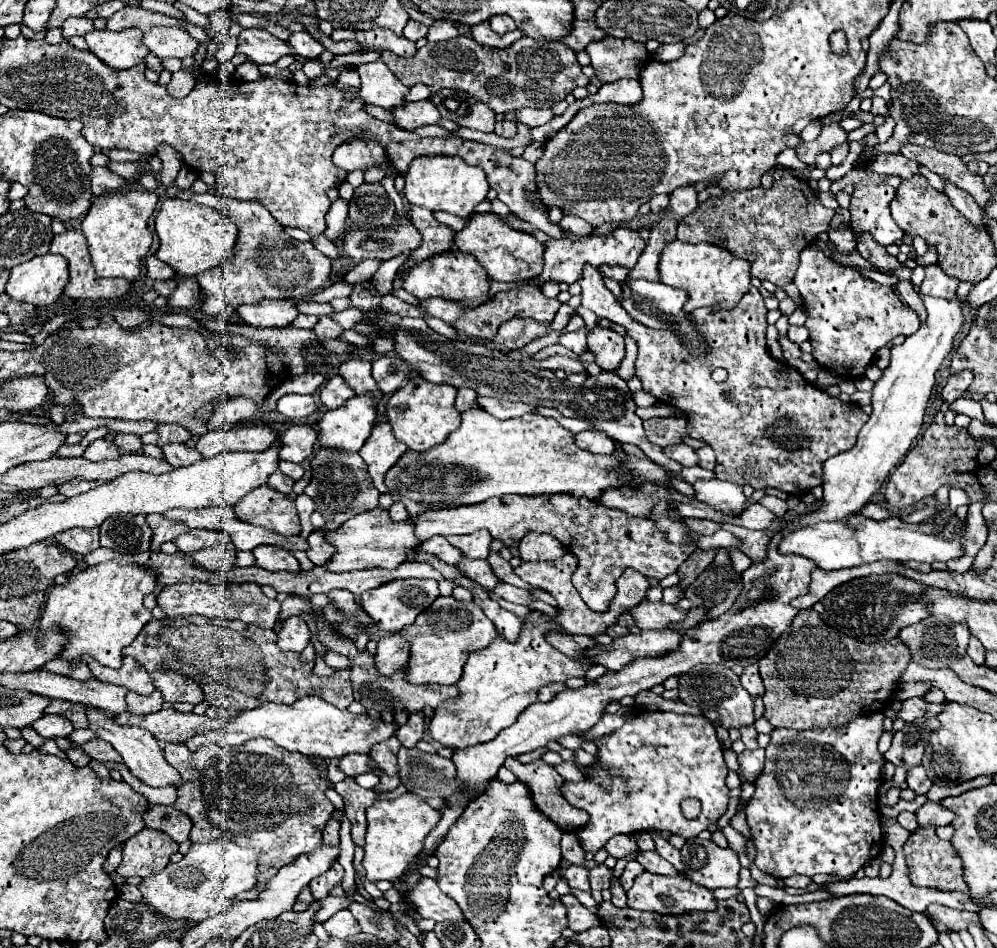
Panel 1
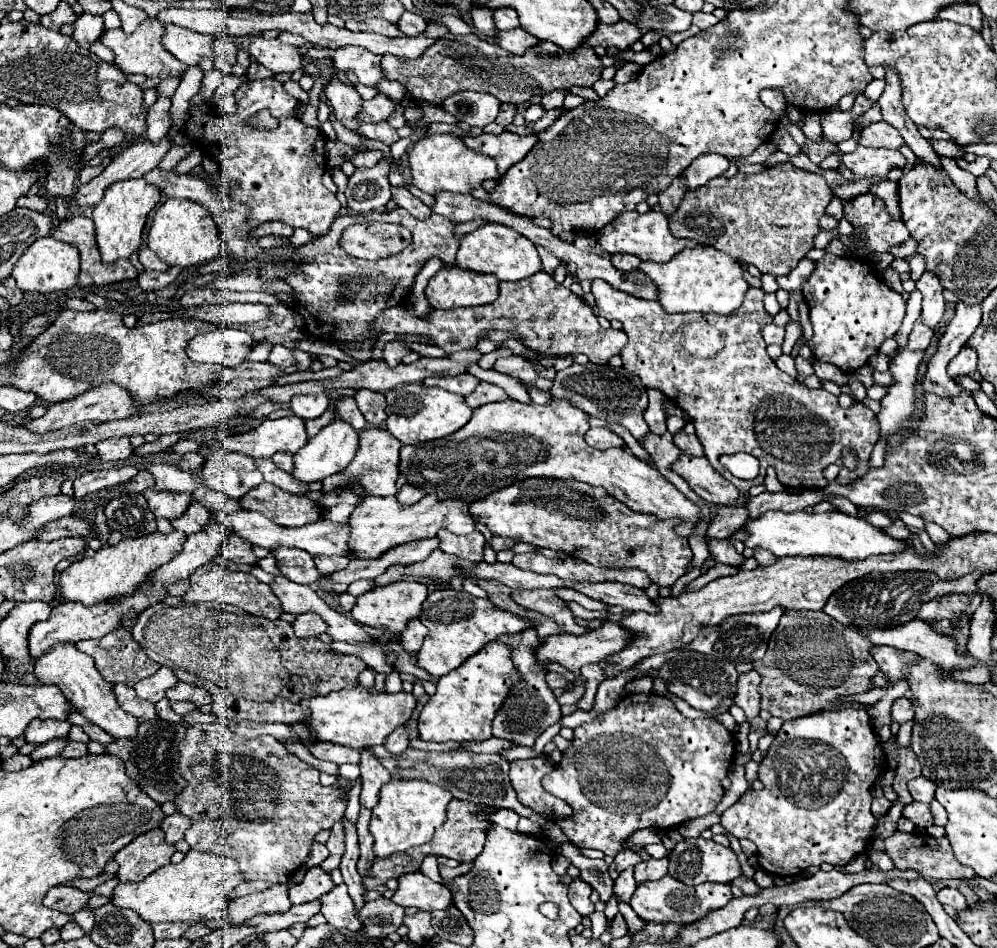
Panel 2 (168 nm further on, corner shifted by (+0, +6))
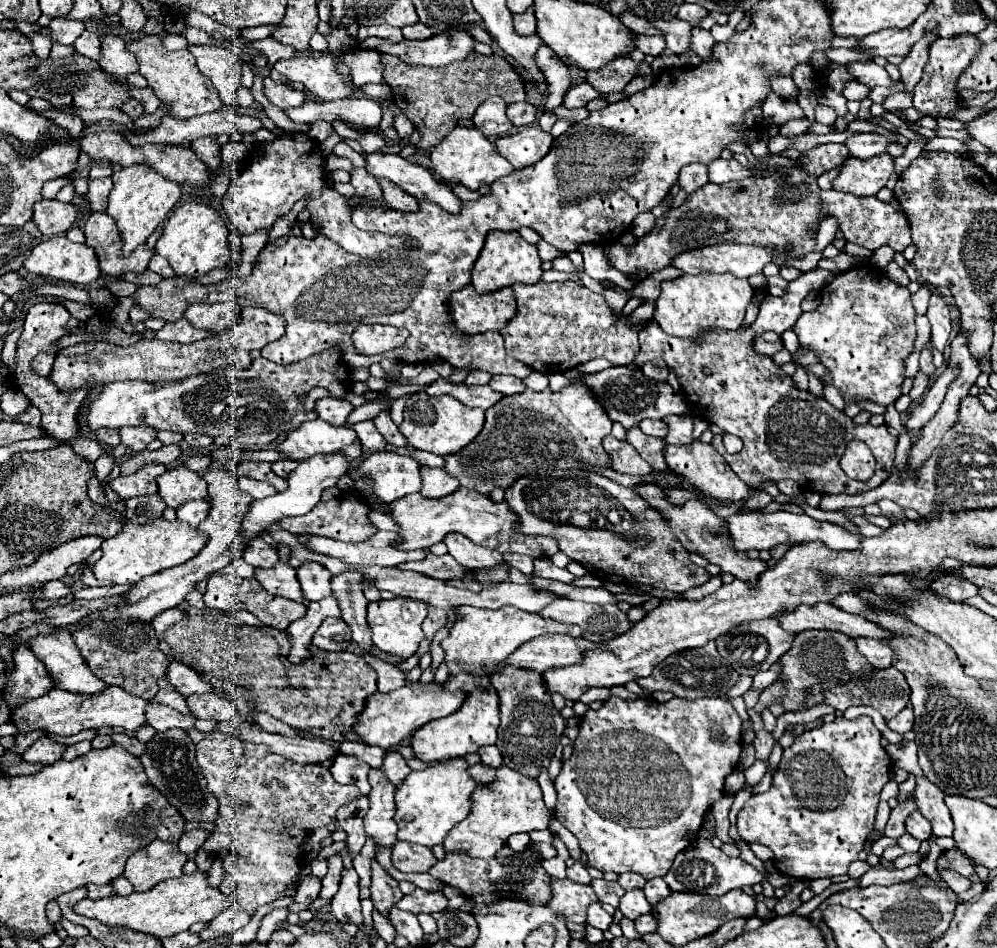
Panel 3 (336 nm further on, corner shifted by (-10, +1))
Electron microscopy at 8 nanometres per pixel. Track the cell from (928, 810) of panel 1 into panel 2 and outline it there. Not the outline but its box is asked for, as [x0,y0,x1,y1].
[902,801,934,829]

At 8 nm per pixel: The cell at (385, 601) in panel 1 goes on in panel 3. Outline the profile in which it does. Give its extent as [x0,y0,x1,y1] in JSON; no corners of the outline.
[368,598,426,658]

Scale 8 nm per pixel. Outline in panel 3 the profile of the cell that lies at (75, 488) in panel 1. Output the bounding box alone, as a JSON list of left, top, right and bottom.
[108,464,166,500]

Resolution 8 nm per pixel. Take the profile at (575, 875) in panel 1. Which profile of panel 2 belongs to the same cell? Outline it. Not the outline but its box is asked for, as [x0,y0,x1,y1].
[568,879,594,917]

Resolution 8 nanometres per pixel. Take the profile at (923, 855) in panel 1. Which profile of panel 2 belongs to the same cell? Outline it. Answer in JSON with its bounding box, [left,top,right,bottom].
[886,831,976,879]

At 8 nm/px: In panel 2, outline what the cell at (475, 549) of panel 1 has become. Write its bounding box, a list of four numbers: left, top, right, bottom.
[438,529,486,563]

